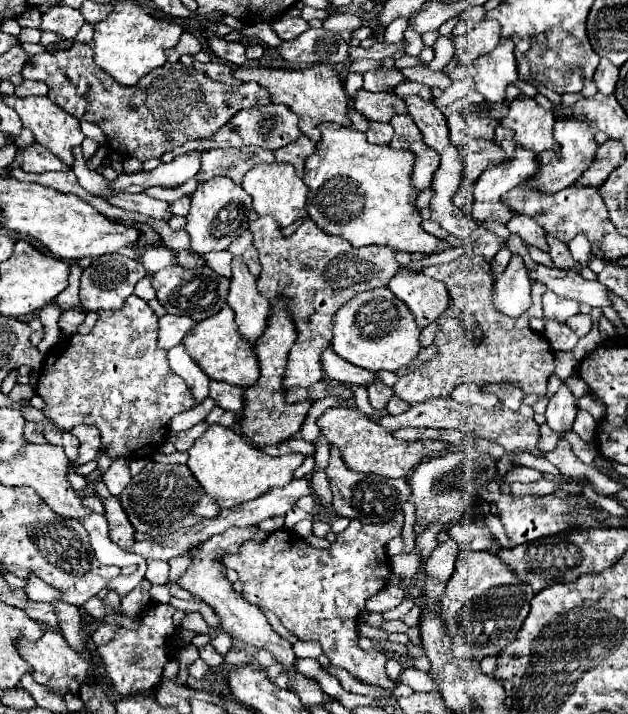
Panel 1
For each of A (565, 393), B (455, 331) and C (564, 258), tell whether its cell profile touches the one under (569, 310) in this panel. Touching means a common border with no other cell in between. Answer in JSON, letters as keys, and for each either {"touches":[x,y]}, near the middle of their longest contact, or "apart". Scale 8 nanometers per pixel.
{"A":"apart","B":{"touches":[541,302]},"C":"apart"}

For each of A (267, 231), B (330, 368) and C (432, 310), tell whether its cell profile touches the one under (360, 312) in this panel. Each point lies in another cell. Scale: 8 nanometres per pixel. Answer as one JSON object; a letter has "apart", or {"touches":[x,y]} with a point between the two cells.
{"A":{"touches":[346,303]},"B":{"touches":[350,361]},"C":{"touches":[405,305]}}

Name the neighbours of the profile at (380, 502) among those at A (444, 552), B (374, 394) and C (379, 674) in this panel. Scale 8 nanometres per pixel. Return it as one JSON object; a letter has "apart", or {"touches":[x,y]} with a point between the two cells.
{"A":"apart","B":"apart","C":{"touches":[375,523]}}

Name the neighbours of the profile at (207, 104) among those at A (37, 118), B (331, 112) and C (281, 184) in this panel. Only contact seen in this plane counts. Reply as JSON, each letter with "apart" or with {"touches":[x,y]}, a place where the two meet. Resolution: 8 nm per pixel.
{"A":{"touches":[62,108]},"B":{"touches":[263,87]},"C":"apart"}

